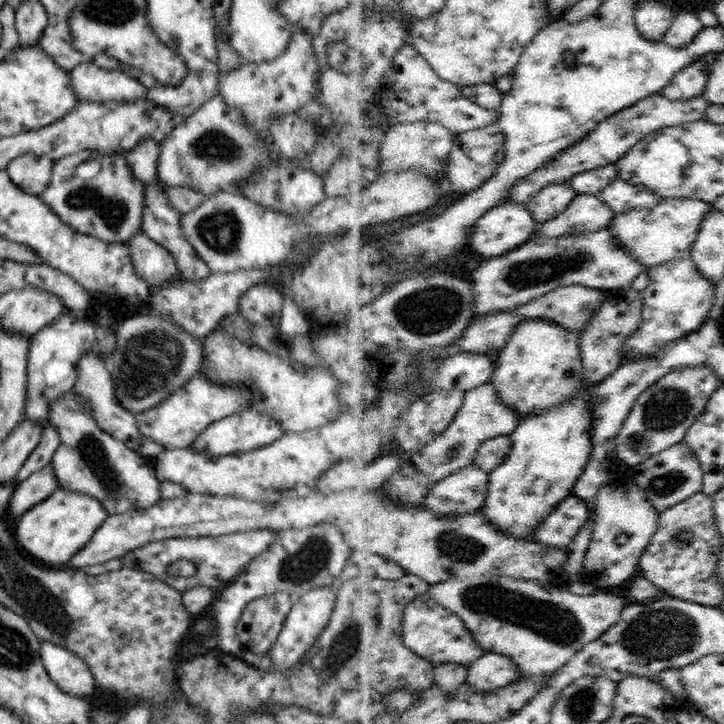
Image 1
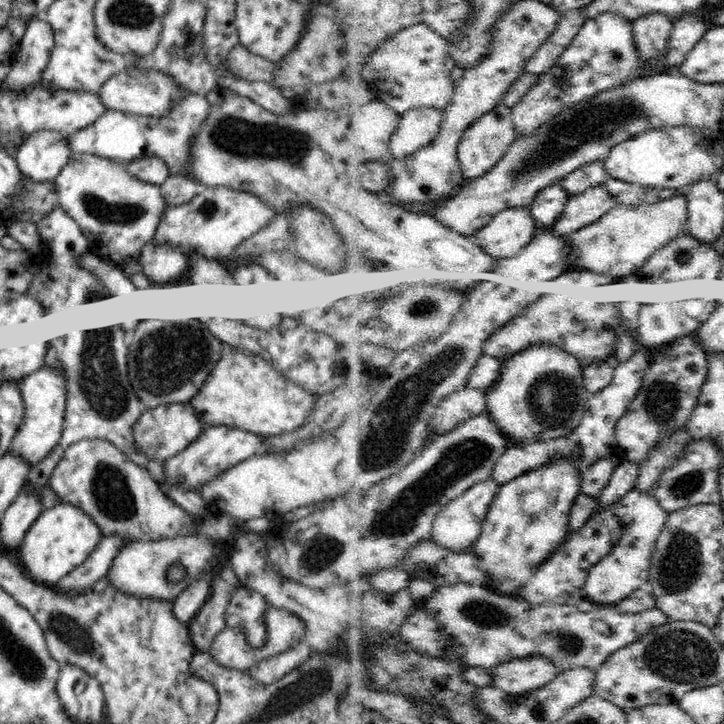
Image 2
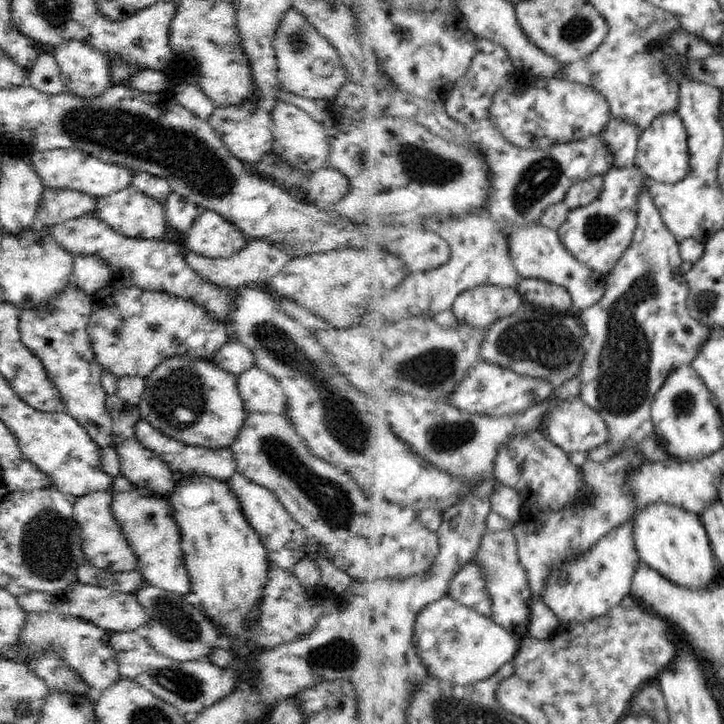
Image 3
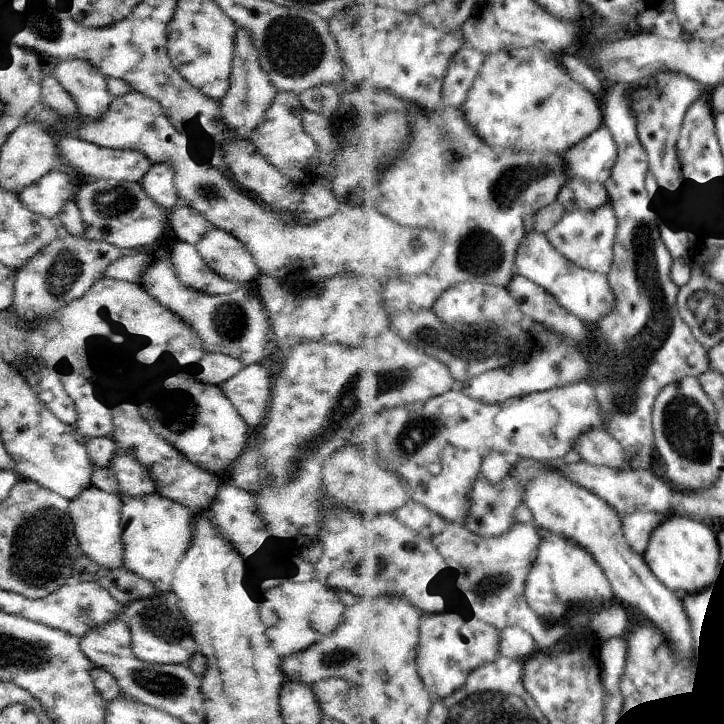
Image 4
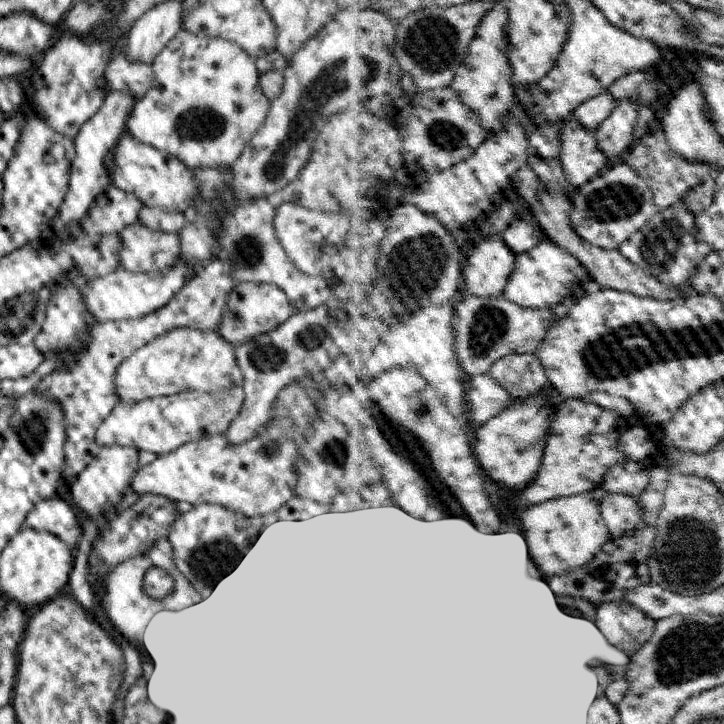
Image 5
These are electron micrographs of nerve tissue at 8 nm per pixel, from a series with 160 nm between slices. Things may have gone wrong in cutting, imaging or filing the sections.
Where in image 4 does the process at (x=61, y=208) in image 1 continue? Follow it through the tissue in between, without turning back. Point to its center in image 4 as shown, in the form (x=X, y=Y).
(x=585, y=239)

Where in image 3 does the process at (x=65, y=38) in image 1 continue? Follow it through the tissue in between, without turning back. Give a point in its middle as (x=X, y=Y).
(x=626, y=69)

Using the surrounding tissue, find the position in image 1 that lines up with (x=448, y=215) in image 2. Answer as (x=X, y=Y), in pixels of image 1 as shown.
(x=445, y=224)

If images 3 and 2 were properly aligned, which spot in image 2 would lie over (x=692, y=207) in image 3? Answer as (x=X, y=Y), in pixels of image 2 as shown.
(x=31, y=196)

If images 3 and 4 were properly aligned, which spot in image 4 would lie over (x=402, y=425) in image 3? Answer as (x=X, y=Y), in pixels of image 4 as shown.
(x=392, y=422)

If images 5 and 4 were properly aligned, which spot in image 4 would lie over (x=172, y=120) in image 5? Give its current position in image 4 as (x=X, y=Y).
(x=551, y=120)

